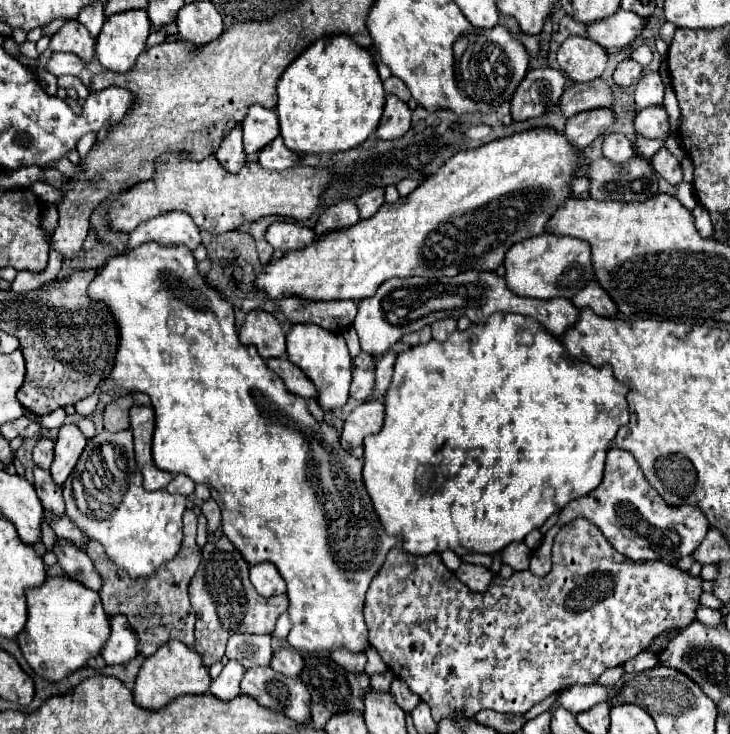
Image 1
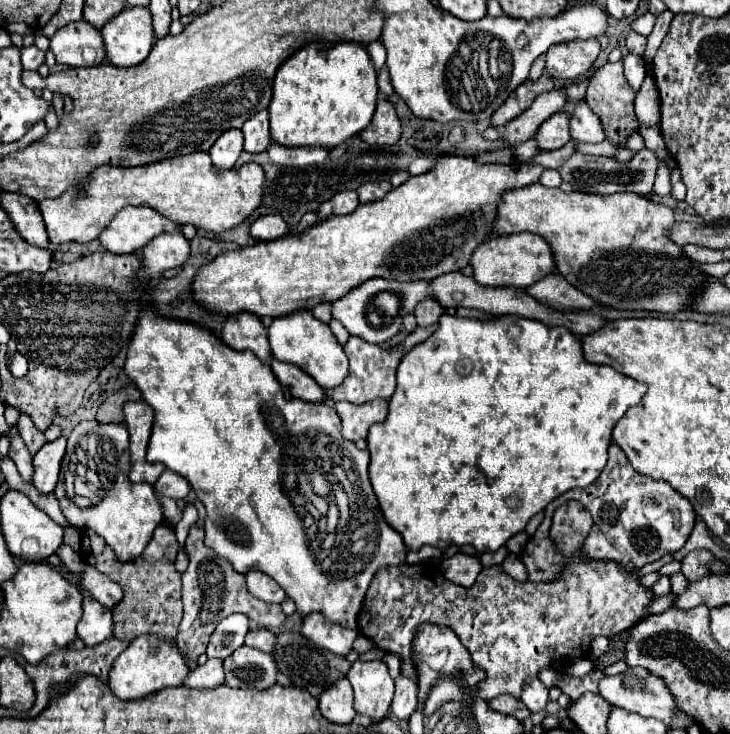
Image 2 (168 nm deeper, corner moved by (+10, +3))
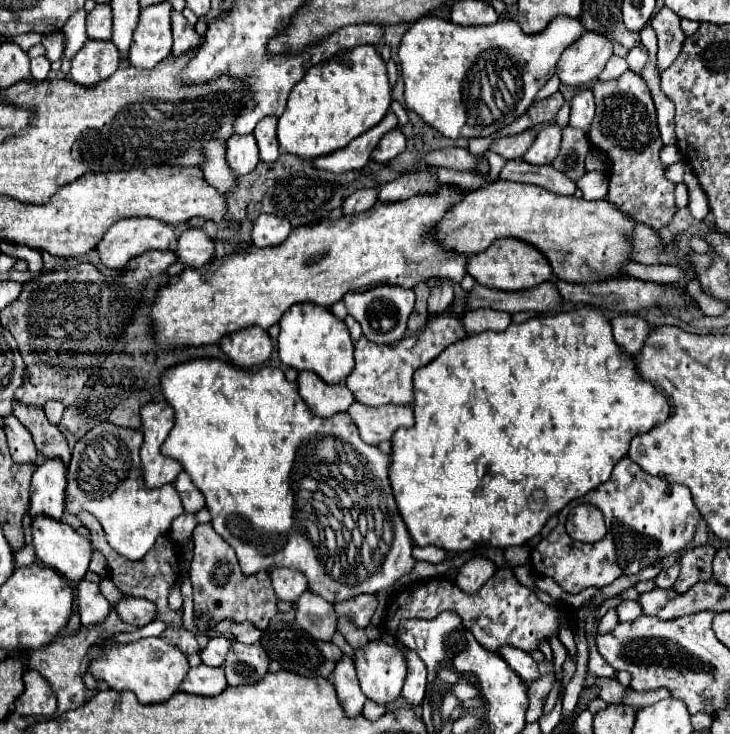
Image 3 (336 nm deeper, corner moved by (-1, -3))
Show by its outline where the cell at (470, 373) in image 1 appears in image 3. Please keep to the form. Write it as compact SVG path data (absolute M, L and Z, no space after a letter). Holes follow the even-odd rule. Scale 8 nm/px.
M581 307L575 311L559 311L549 317L533 317L525 323L511 323L505 331L483 331L477 335L469 335L467 339L449 345L437 359L433 359L427 367L415 371L415 425L409 429L399 429L393 435L393 453L391 453L391 487L397 499L397 507L403 515L403 521L411 533L411 539L419 545L435 545L447 551L467 551L479 545L491 547L511 547L511 545L525 545L529 539L541 533L547 519L559 513L569 501L585 495L587 491L605 483L615 467L615 463L627 455L629 443L637 433L647 433L653 427L661 425L669 417L669 403L665 395L651 385L649 381L641 379L637 367L633 363L633 355L623 351L611 335L611 321L603 315L603 311L595 307ZM535 489L545 493L545 505L539 511L531 511L527 501Z

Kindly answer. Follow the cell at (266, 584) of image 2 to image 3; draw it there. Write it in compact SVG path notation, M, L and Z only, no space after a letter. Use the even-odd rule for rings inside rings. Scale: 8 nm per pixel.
M273 569L271 581L277 597L289 603L295 603L307 591L307 577L295 569Z

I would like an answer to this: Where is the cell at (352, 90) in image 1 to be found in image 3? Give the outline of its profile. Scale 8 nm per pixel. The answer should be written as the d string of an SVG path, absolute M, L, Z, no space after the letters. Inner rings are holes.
M373 45L337 51L335 57L311 67L291 89L285 113L279 117L281 149L301 159L317 159L347 147L355 137L375 127L391 105L385 61Z

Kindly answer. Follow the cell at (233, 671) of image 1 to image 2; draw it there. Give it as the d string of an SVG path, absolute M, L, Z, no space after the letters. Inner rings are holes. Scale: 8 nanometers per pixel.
M208 659L204 665L198 665L186 677L184 685L192 689L216 689L224 685L224 669L220 659Z

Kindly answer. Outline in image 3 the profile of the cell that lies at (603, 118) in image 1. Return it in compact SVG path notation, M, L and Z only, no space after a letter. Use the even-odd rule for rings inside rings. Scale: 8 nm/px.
M555 123L545 125L539 131L535 143L527 149L527 153L521 159L531 165L549 165L559 155L559 145L561 145L561 127Z

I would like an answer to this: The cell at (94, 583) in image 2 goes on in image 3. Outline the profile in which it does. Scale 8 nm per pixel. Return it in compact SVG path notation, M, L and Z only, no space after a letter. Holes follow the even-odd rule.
M123 597L117 605L115 605L117 613L121 615L121 619L129 625L135 627L145 627L151 621L155 621L157 611L155 605L151 601L145 599L137 599L137 597Z

